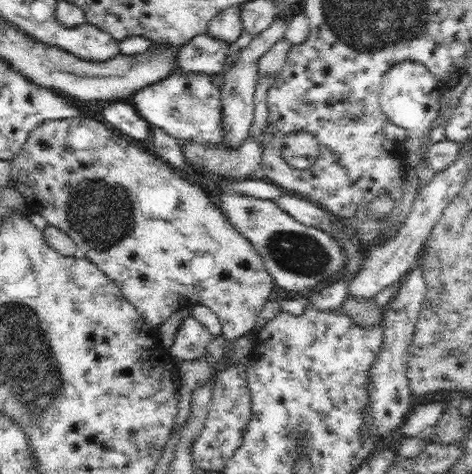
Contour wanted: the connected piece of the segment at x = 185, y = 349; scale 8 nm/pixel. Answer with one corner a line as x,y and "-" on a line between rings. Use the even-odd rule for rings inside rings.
192,316
184,319
175,336
168,352
172,356
180,358
181,361
190,362
200,359
205,354
206,346
213,338
211,333

